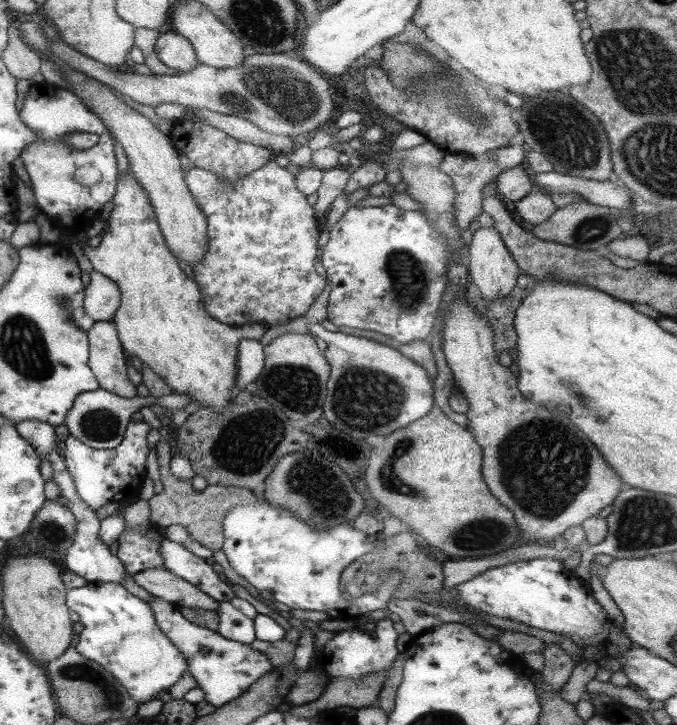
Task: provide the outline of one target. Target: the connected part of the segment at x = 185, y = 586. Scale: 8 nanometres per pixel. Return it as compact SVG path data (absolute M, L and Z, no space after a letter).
M146 568L132 574L137 586L146 590L153 597L159 597L167 602L177 604L183 608L202 608L216 612L216 600L189 584L186 580L171 574L168 570Z

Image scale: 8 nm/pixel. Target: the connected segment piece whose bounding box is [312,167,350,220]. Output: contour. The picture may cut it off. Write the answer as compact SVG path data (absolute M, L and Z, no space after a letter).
M335 167L323 171L322 179L317 188L317 200L313 203L314 215L317 220L325 216L327 207L332 200L342 193L350 174L345 168Z

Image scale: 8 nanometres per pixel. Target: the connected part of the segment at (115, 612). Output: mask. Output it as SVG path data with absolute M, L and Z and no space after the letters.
M88 582L79 588L66 589L64 603L69 610L77 614L78 623L83 627L78 634L74 649L82 657L100 664L125 688L137 704L151 700L151 696L160 690L168 689L186 671L187 661L155 625L153 613L146 601L131 596L131 593L127 592L119 583Z

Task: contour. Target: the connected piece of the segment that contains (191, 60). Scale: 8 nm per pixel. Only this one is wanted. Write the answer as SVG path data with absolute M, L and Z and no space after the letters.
M172 29L159 34L154 47L161 64L179 73L189 72L199 64L191 44Z

